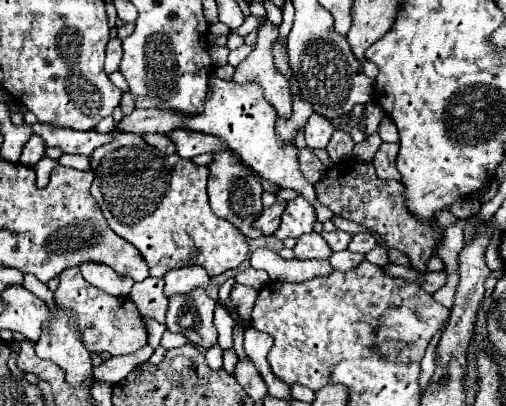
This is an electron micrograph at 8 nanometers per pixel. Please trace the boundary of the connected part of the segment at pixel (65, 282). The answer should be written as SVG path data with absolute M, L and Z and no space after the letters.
M67 268L59 276L59 288L55 290L55 300L59 308L75 314L75 322L81 340L89 352L109 352L111 356L133 354L147 344L147 330L143 318L129 298L117 298L103 294L99 288L91 286L79 272L79 268Z

